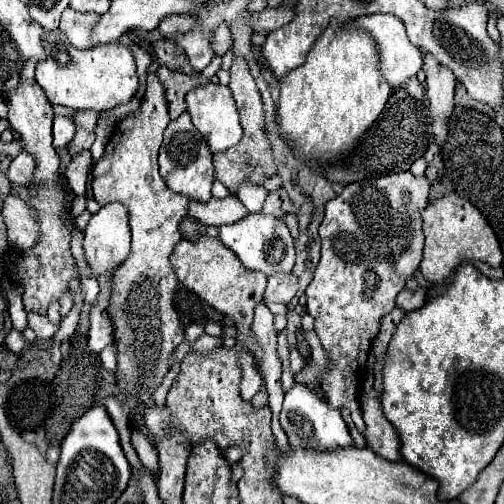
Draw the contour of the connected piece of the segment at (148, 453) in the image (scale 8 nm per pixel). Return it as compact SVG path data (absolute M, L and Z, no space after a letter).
M137 430L133 432L131 442L133 442L135 452L137 452L139 458L141 458L141 464L147 466L147 470L149 470L153 476L157 476L157 472L159 472L159 460L157 460L157 450L155 450L155 446L153 446L141 432L137 432Z

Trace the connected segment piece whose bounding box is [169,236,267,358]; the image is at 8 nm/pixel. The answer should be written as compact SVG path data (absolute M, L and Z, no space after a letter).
M201 236L195 242L181 240L175 246L169 260L179 282L191 292L199 294L209 306L229 316L237 324L237 328L247 334L247 346L253 352L253 356L259 358L259 348L255 348L255 336L251 336L251 320L253 320L253 308L263 298L267 276L263 272L243 268L241 260L235 256L233 250L229 250L219 238L209 238L209 236Z

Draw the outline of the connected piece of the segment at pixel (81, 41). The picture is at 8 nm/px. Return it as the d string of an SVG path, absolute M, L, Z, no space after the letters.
M67 8L61 14L61 24L59 30L69 38L69 42L77 48L91 48L89 34L91 34L91 24L95 24L99 16L91 12L75 12L73 8Z

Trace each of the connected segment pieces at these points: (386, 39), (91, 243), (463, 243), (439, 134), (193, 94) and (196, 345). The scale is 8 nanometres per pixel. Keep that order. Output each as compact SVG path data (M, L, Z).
M391 14L361 16L361 18L355 18L351 22L351 26L373 36L373 40L377 44L377 50L379 50L379 60L381 60L381 68L383 68L381 72L383 72L385 80L395 90L399 90L407 78L415 76L419 72L419 66L423 66L423 60L419 58L419 48L409 42L409 38L405 34L405 26L403 26L403 22L397 16L391 16Z
M111 202L101 206L99 212L95 212L85 228L85 238L83 238L83 250L85 250L85 258L87 264L91 268L91 272L95 276L103 276L111 270L115 270L129 254L129 246L131 246L131 230L129 230L129 216L123 204L119 202Z
M445 194L443 198L431 202L423 212L423 234L425 234L425 252L421 260L421 274L431 284L443 284L449 274L465 260L487 262L493 268L501 266L503 254L497 242L493 228L487 224L483 214L467 200L457 194Z
M425 54L425 74L427 74L427 98L429 98L429 116L435 144L441 146L447 138L447 118L455 106L455 74L439 64L431 54Z
M207 82L205 86L193 88L187 92L187 112L193 118L195 128L205 136L205 140L209 142L211 152L221 152L227 150L231 146L235 146L241 140L241 126L239 126L239 114L231 96L231 90L223 84L213 84Z
M205 334L205 336L197 338L197 340L191 344L191 350L193 350L193 352L211 352L211 350L217 348L219 344L221 344L221 338Z

